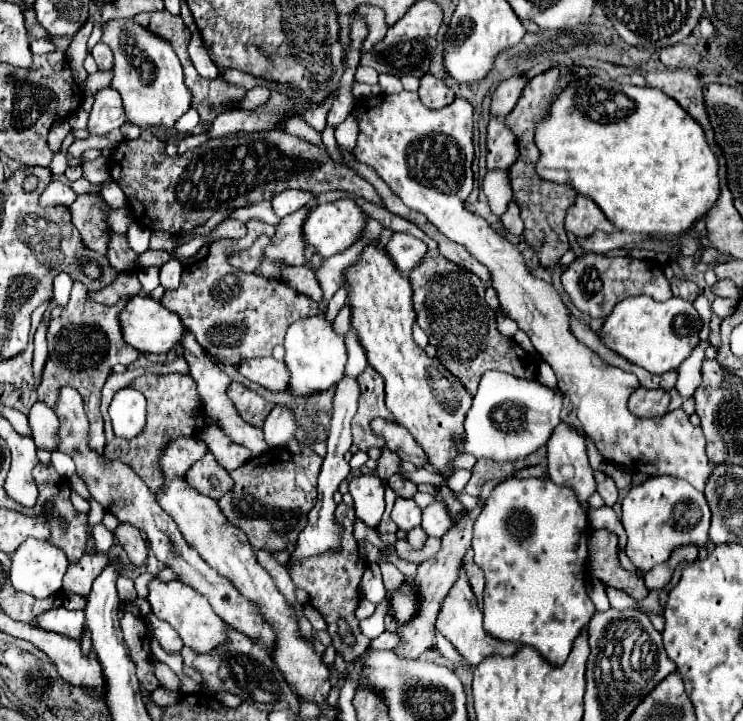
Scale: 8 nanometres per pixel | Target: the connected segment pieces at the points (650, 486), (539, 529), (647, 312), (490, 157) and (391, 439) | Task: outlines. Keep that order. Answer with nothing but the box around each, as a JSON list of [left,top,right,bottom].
[[622,475,710,571],[472,479,596,667],[600,295,700,375],[486,119,516,169],[372,419,428,469]]

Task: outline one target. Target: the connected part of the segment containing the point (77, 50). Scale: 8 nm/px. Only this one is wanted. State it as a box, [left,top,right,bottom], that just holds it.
[68,17,94,83]

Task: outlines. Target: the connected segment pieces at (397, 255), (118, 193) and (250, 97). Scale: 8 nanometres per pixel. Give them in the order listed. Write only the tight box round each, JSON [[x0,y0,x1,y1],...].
[[386,233,428,273],[100,179,126,207],[236,87,270,110]]

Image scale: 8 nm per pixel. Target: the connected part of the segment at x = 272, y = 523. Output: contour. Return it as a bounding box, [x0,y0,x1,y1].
[218,447,322,553]

